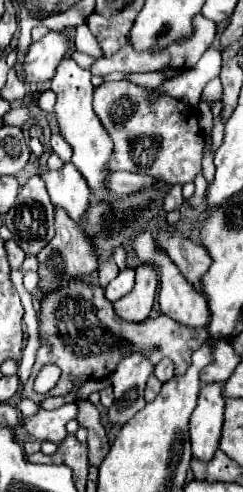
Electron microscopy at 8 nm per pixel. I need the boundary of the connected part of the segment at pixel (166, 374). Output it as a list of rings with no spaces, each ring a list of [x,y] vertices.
[[[162,359],[162,361],[156,365],[154,375],[156,375],[158,381],[162,381],[162,383],[170,381],[170,379],[174,377],[174,367],[172,367],[172,363],[168,363],[168,359]]]

